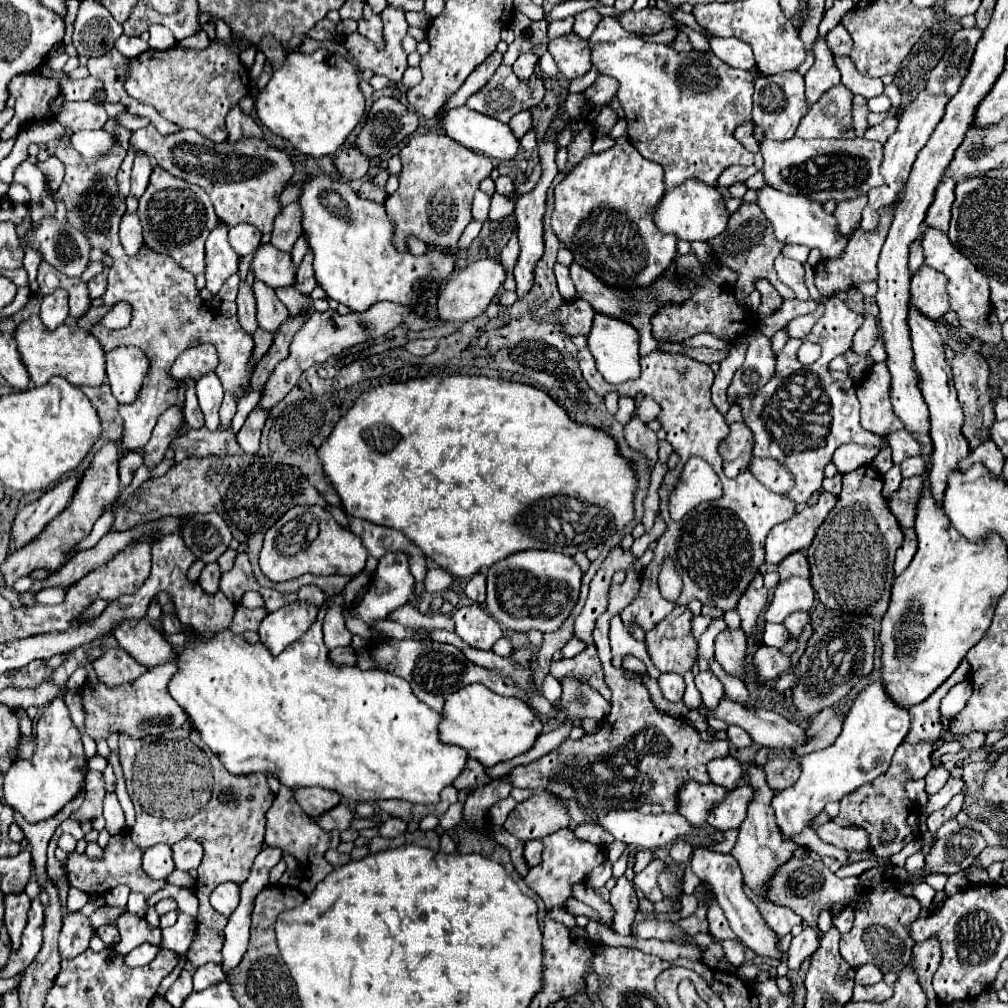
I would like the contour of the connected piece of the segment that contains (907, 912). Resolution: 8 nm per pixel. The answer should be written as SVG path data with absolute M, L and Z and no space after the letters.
M892 880L880 882L878 886L870 888L866 896L868 906L856 910L852 930L840 938L840 954L852 968L858 968L862 964L874 964L882 972L898 972L912 958L912 948L906 946L904 940L910 934L910 924L920 914L920 904L912 896L906 898L898 894L898 884Z

